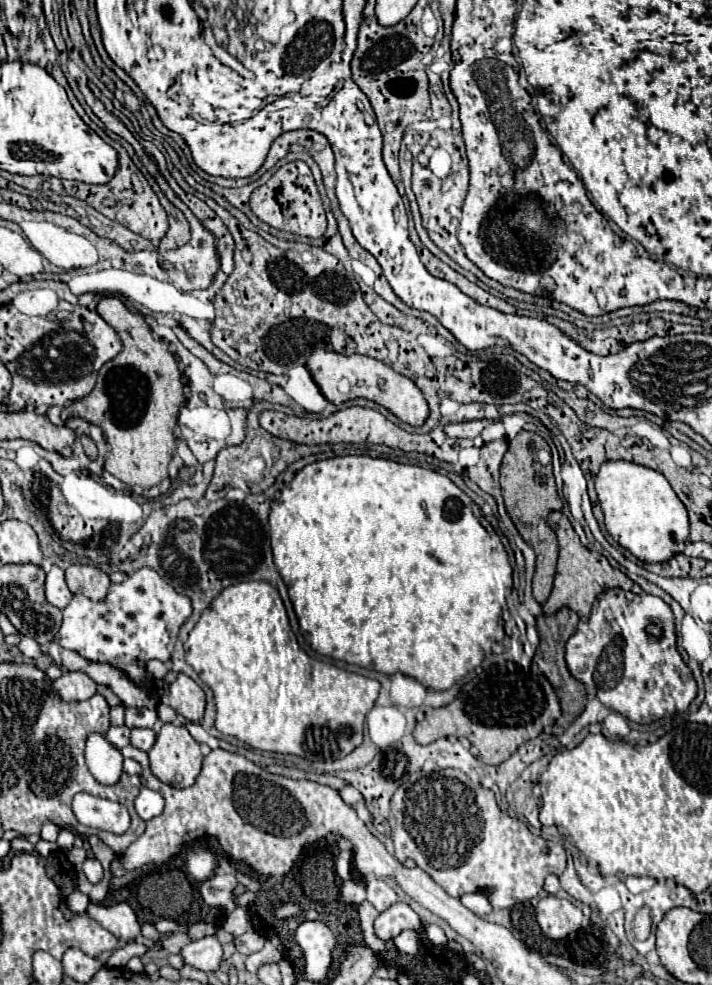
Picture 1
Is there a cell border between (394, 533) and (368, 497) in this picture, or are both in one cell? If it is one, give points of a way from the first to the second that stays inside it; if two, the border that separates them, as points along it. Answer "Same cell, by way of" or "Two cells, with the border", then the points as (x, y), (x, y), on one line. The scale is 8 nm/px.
Same cell, by way of (380, 515)

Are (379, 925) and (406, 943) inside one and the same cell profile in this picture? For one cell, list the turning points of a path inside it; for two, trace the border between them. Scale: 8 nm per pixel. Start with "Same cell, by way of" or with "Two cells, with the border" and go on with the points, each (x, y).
Two cells, with the border (393, 939), (404, 930), (413, 930), (414, 932), (420, 933)

